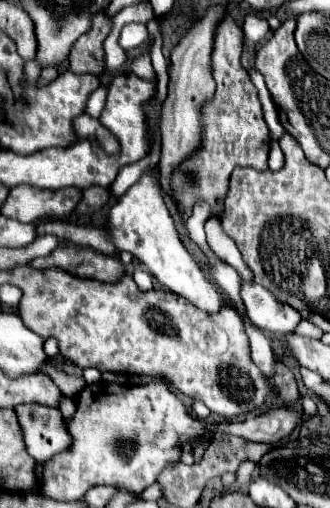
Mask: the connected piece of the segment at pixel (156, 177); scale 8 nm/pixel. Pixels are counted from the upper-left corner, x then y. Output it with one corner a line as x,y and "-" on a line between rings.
158,165
148,167
138,183
134,183
108,211
108,223
106,233
110,243
116,247
116,251
130,251
134,257
138,257
150,273
166,285
166,289
176,291
178,295
190,299
194,305
206,311
218,311
222,303
228,303
226,295
222,295
196,267
192,257
188,255
186,247
180,241
178,227
170,215
170,209
164,201
162,187
160,187
160,171

